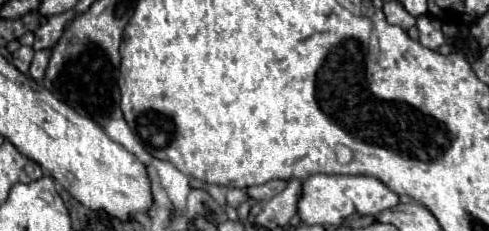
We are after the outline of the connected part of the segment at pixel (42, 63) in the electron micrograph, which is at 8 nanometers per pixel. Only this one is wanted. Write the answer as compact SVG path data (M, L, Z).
M37 51L31 63L31 69L29 69L29 77L35 81L41 81L45 75L47 63L49 63L49 51Z

